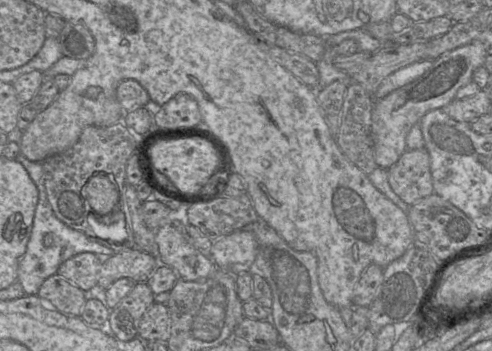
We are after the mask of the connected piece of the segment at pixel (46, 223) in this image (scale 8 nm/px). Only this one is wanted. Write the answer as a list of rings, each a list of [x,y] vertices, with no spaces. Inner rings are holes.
[[[21,154],[15,160],[23,165],[38,190],[38,203],[34,214],[30,239],[18,266],[17,280],[22,285],[25,295],[37,295],[42,283],[48,277],[55,275],[59,266],[64,261],[79,253],[91,252],[104,255],[116,255],[119,253],[95,241],[91,241],[83,232],[70,228],[55,216],[46,195],[42,162],[30,161]]]

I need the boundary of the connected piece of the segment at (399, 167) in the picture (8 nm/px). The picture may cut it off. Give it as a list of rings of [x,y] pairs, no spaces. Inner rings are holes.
[[[406,149],[398,161],[386,169],[392,190],[409,206],[434,193],[427,149]]]

